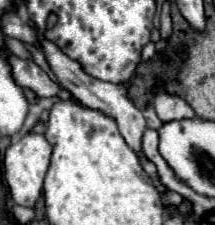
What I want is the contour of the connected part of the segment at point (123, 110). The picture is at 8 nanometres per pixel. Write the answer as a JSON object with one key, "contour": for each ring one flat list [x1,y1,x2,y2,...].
{"contour":[[40,34,40,40,44,40,44,48,42,48,42,52,44,52,46,62,48,62,50,70,54,72,58,84,60,84,62,88,66,88,68,92,72,92,72,96,74,96,78,102,82,102,84,106,88,106,88,108,96,108,96,110,100,110,100,112,108,112,108,116,112,116,112,120,116,120,118,130,120,130,122,138,126,140,126,144,138,154,144,172,152,178,152,182,154,182,156,190,160,192,160,196,168,194,170,190,160,182,160,176,158,176,158,172,156,172,156,166,152,164,152,160,144,160,144,152,140,152,142,134,144,134,144,130,146,130,146,120,144,120,142,112,140,112,140,110,138,110,138,108,126,98,126,90,128,90,126,84,110,84,110,82,102,82,102,80,96,80,96,78,88,76,76,60,68,58,64,52,60,52,60,48,58,48,56,44,52,44,50,40,46,40,44,34]]}

